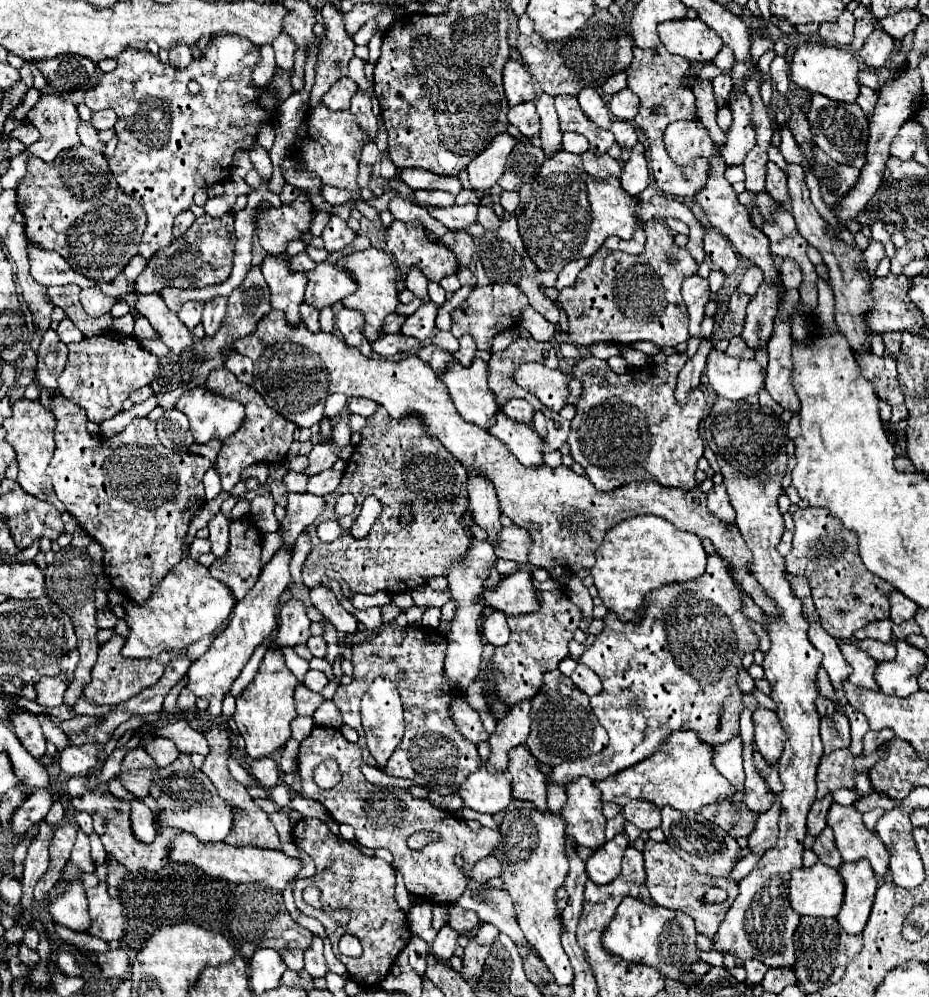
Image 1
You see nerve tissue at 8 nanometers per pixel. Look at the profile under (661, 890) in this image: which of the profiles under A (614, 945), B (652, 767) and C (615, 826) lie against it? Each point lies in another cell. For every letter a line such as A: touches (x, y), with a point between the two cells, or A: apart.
A: touches (681, 912)
B: apart
C: apart

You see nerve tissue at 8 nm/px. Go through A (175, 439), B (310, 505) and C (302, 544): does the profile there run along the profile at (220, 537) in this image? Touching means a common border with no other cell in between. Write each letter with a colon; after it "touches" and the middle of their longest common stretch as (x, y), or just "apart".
A: apart
B: apart
C: apart

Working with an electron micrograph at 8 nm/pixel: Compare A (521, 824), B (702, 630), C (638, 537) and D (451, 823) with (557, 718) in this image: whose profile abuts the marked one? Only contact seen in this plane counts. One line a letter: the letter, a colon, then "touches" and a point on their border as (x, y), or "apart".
A: apart
B: touches (595, 753)
C: apart
D: apart

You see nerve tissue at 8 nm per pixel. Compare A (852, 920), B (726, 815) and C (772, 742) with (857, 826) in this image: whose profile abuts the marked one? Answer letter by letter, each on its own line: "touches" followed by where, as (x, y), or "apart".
A: touches (869, 864)
B: apart
C: apart

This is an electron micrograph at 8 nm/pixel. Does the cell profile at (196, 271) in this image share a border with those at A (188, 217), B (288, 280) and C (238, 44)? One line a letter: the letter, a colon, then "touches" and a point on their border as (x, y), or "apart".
A: touches (186, 230)
B: apart
C: touches (161, 249)

